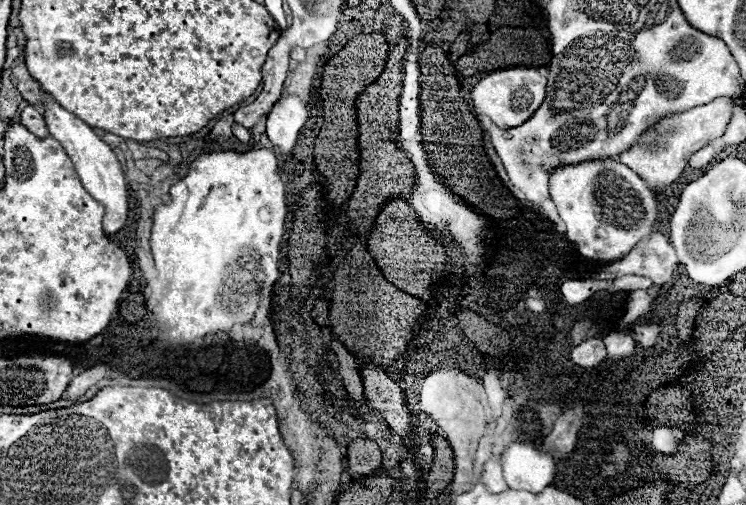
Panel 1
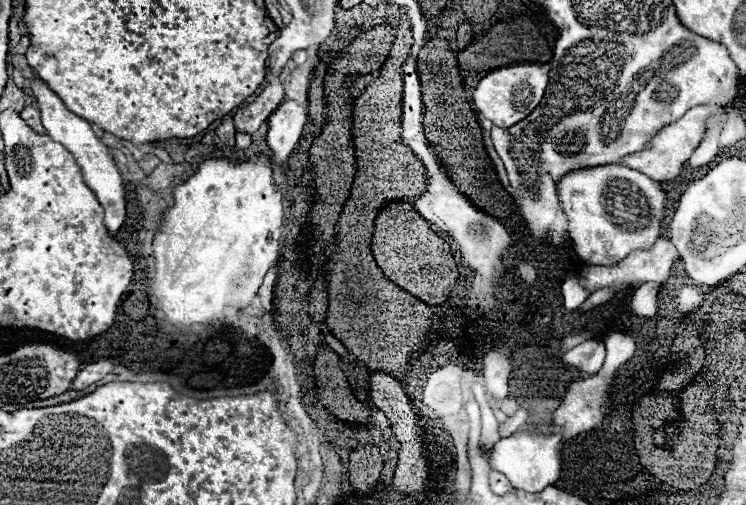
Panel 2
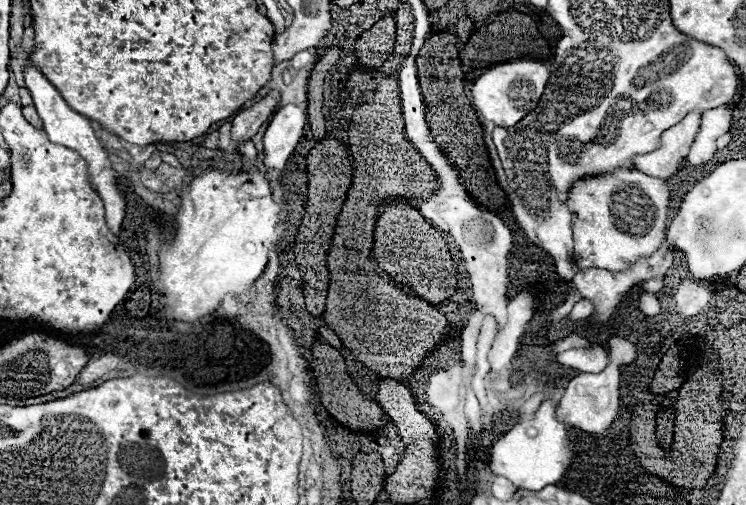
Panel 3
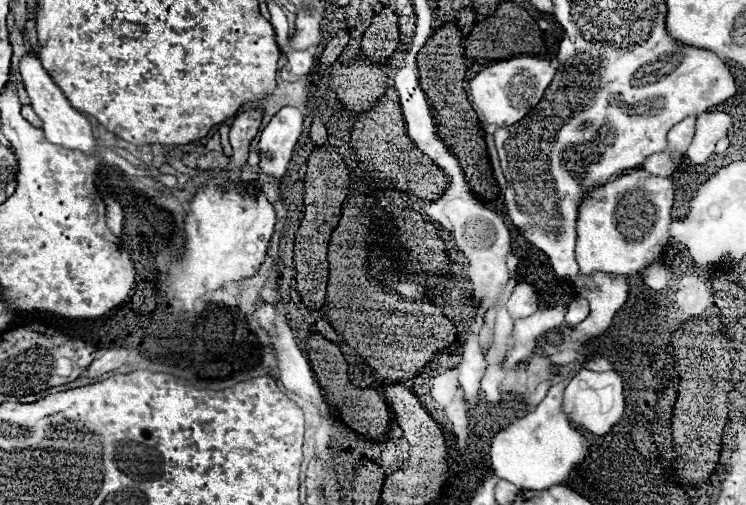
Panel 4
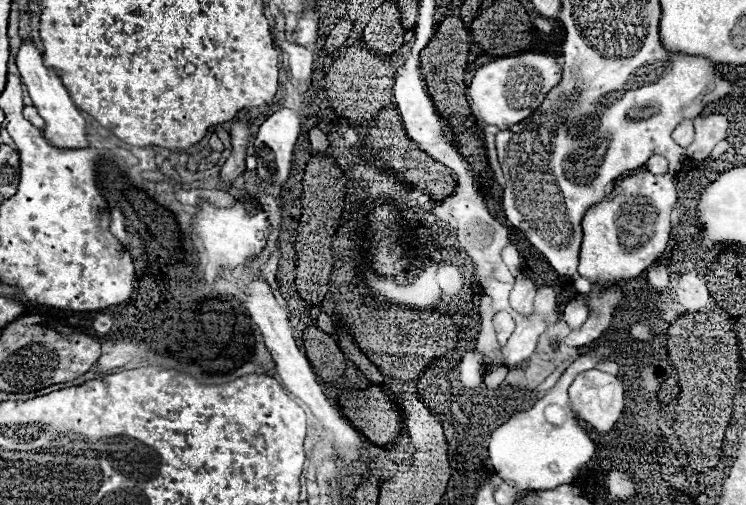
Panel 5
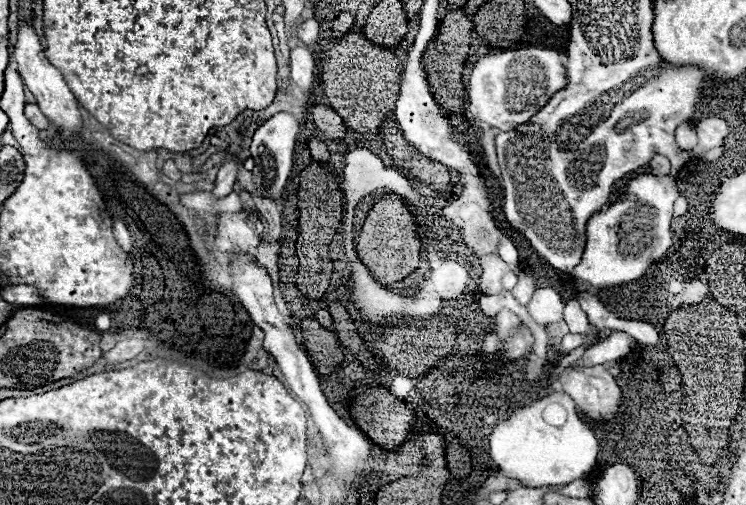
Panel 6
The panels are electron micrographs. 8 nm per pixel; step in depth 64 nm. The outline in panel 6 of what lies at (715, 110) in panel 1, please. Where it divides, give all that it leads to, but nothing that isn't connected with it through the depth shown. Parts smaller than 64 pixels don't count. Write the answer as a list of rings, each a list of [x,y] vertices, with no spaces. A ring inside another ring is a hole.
[[[684,122],[676,128],[676,144],[678,146],[692,148],[692,146],[696,146],[696,142],[698,142],[698,138],[696,138],[696,132],[694,132],[690,122]],[[654,156],[650,160],[650,170],[652,174],[669,174],[670,165],[664,156]]]

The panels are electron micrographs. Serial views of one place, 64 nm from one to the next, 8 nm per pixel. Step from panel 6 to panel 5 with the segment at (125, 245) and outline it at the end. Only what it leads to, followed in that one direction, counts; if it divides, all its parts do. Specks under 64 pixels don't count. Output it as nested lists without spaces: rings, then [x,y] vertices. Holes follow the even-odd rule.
[[[112,210],[110,232],[112,232],[112,234],[114,234],[122,244],[126,244],[128,234],[126,234],[126,230],[124,230],[124,216],[122,216],[122,212],[120,212],[120,210]]]

